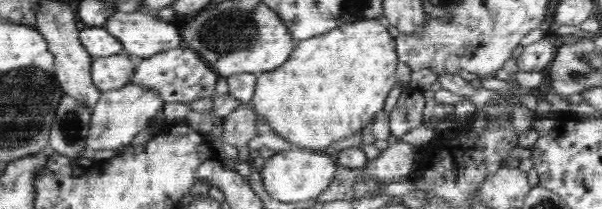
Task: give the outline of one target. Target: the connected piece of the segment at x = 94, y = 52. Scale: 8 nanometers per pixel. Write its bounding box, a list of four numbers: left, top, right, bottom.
[78,26,122,61]

